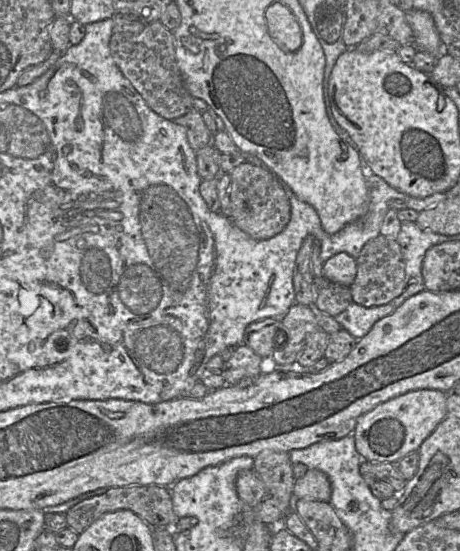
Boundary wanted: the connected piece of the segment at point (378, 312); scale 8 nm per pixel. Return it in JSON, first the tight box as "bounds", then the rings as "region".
{"bounds":[335,302,395,340],"region":[[[352,302],[335,320],[357,340],[364,337],[380,319],[395,311],[391,304],[364,307]]]}

